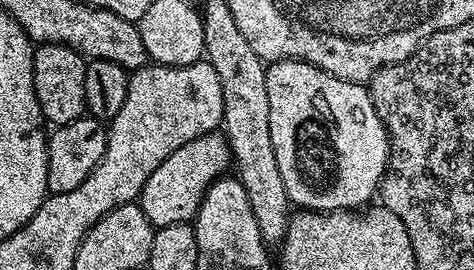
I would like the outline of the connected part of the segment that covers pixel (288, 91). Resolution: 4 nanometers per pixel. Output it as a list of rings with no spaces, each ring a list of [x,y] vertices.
[[[281,59],[267,67],[267,88],[269,89],[269,133],[273,141],[273,153],[277,153],[277,169],[281,169],[281,181],[285,181],[285,193],[296,208],[304,211],[349,211],[362,208],[376,198],[383,173],[387,170],[389,144],[387,126],[377,117],[377,109],[371,100],[371,92],[362,83],[350,83],[344,79],[325,73],[312,63],[302,63],[300,59]]]

